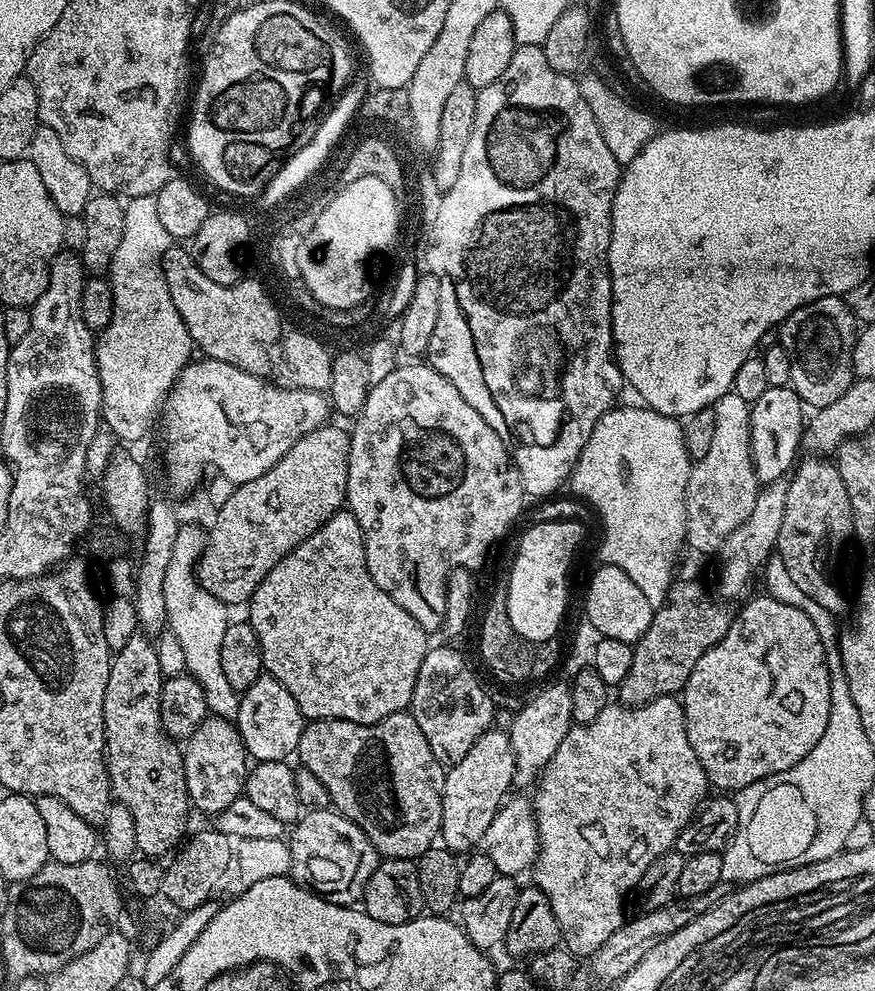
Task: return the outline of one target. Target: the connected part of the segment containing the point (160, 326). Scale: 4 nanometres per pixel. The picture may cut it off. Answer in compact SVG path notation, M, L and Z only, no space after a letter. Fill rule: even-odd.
M134 196L124 204L122 242L118 242L118 250L114 250L112 264L106 273L108 285L112 288L114 310L110 322L99 333L94 344L98 378L102 386L102 424L120 442L140 440L147 434L152 419L155 416L157 419L158 409L174 386L178 374L194 356L194 345L186 330L186 322L182 322L170 298L170 290L166 286L162 270L166 250L173 247L173 244L172 236L166 234L162 221L158 218L155 196Z

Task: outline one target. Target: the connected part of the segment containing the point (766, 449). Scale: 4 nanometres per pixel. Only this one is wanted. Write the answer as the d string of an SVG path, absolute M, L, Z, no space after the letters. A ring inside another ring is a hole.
M789 386L769 387L766 394L762 394L762 398L755 400L750 407L750 450L756 467L756 477L761 485L773 484L797 463L796 451L801 451L806 427L806 405L800 395Z

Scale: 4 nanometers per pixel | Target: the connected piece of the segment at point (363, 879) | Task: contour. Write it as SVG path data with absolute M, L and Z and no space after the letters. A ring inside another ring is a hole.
M331 807L305 811L291 829L288 848L292 859L291 879L295 880L300 887L315 892L324 900L345 906L352 906L363 901L366 882L370 882L370 876L374 874L374 870L380 865L382 859L380 853L370 842L370 838L362 834L358 825L350 822L350 818L346 818L341 812Z

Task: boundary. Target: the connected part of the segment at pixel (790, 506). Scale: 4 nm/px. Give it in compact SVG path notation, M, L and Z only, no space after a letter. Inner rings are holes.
M816 454L807 458L795 465L788 480L782 530L778 530L775 551L807 597L840 614L844 608L844 584L840 575L844 572L848 543L851 545L854 540L850 494L846 494L846 482L842 482L842 474L831 459Z

